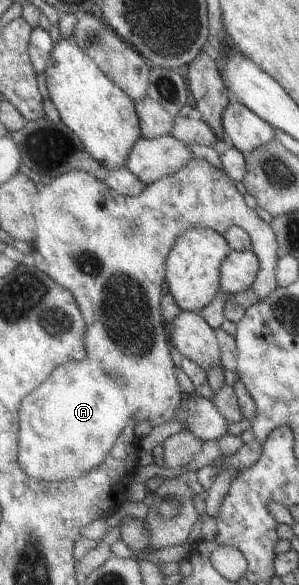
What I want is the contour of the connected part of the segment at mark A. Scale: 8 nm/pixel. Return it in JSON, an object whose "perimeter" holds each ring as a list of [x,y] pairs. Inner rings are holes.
{"perimeter":[[[192,158],[182,168],[175,171],[173,174],[161,177],[159,180],[149,183],[144,191],[141,191],[135,196],[121,196],[108,189],[107,185],[103,184],[98,175],[92,175],[80,170],[70,170],[54,176],[50,183],[46,183],[42,188],[32,196],[31,212],[33,217],[33,243],[34,249],[38,255],[44,259],[46,271],[44,273],[60,284],[62,288],[67,289],[73,296],[79,312],[81,313],[83,322],[85,323],[85,358],[78,361],[67,361],[66,364],[60,364],[55,367],[30,393],[27,393],[21,400],[17,409],[17,420],[19,425],[18,430],[18,449],[17,449],[17,464],[25,474],[37,480],[53,482],[58,480],[67,480],[68,478],[77,478],[83,476],[87,471],[94,469],[110,451],[110,448],[115,444],[116,438],[123,431],[125,426],[133,420],[134,422],[147,420],[152,428],[160,425],[165,421],[172,421],[175,417],[176,408],[183,395],[178,382],[174,376],[174,363],[170,358],[170,347],[167,341],[166,323],[164,323],[159,312],[159,303],[162,297],[162,282],[165,281],[165,257],[170,251],[174,240],[182,232],[186,232],[190,228],[208,228],[216,233],[222,235],[227,231],[228,227],[236,226],[243,229],[250,240],[250,250],[255,253],[258,260],[258,269],[255,273],[255,278],[250,284],[250,289],[262,299],[267,296],[277,286],[275,280],[274,268],[277,263],[277,239],[272,231],[272,228],[265,223],[254,210],[248,208],[244,204],[242,195],[234,188],[232,180],[223,172],[222,168],[210,165],[204,159]]]}

